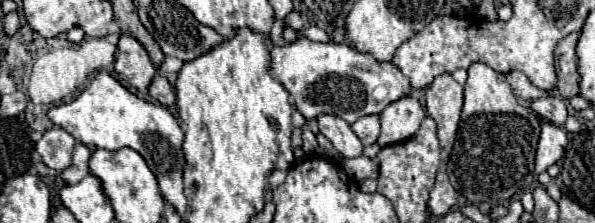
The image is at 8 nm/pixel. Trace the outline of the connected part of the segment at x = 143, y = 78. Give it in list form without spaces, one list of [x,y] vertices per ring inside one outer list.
[[[128,35],[120,37],[114,69],[124,81],[128,81],[140,93],[148,93],[150,81],[156,75],[156,67],[152,65],[146,49]]]

